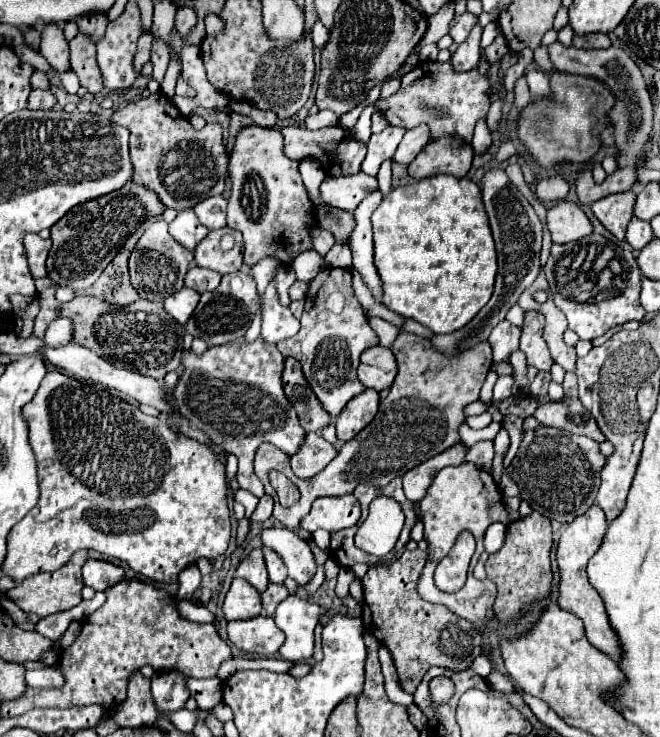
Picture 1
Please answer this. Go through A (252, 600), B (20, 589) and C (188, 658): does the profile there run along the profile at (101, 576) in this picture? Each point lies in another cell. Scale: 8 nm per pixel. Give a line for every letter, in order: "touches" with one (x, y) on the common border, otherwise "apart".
A: apart
B: touches (80, 572)
C: touches (111, 586)

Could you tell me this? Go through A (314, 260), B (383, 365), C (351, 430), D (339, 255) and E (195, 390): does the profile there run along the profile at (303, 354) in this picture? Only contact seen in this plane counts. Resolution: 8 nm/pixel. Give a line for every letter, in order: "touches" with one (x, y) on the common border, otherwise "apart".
A: touches (317, 274)
B: touches (359, 364)
C: touches (348, 401)
D: touches (339, 267)
E: touches (280, 351)

